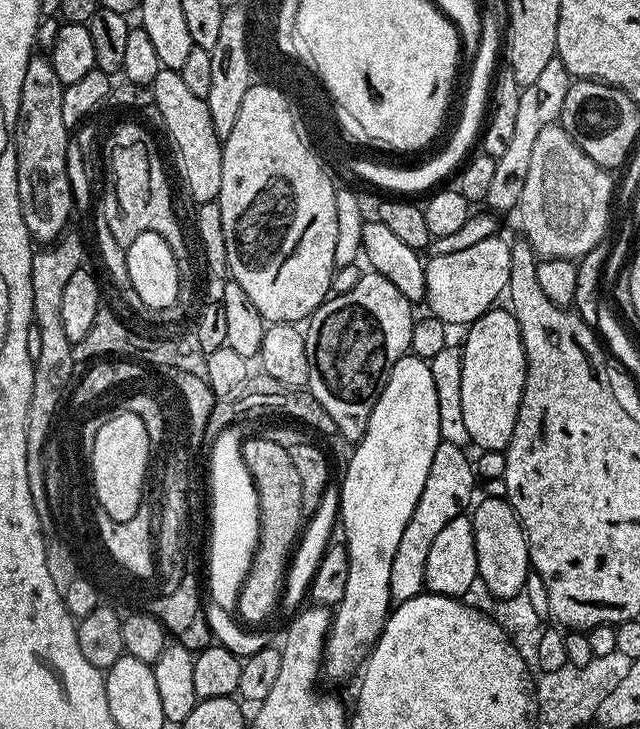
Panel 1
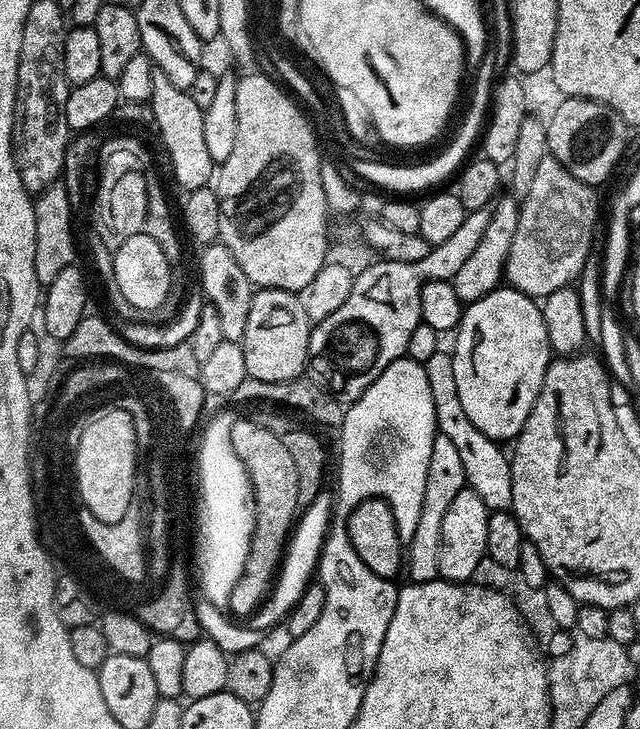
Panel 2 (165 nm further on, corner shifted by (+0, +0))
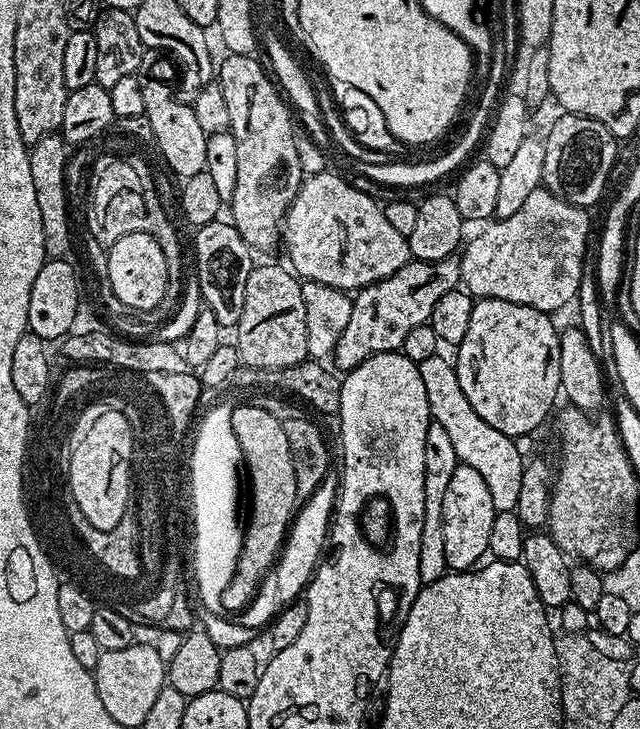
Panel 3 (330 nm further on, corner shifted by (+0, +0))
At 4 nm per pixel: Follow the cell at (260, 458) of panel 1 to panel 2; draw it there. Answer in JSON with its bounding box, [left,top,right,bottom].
[227,420,298,618]

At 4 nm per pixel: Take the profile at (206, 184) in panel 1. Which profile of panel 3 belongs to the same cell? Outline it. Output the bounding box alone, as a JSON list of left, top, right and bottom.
[142,80,209,178]

